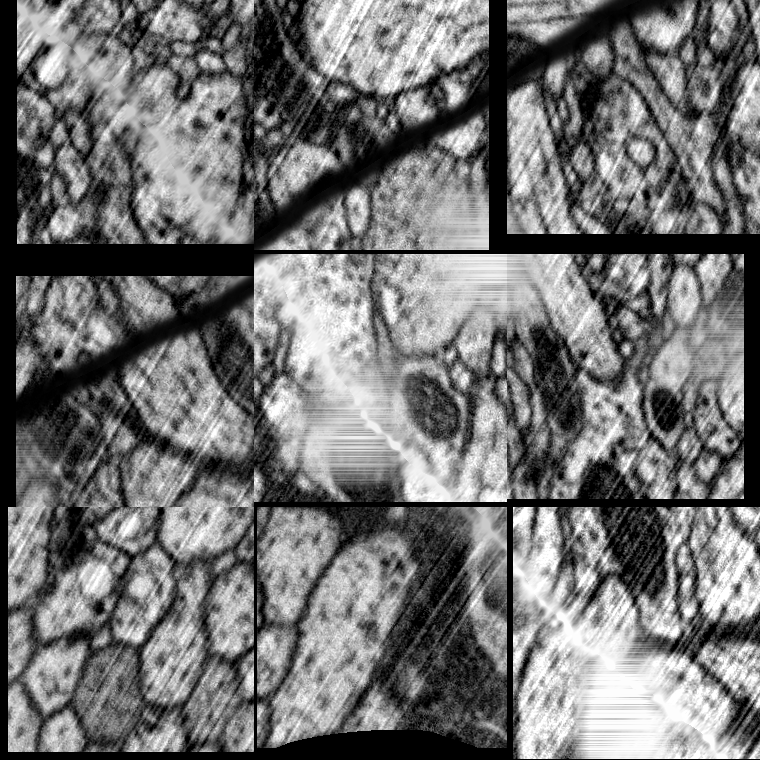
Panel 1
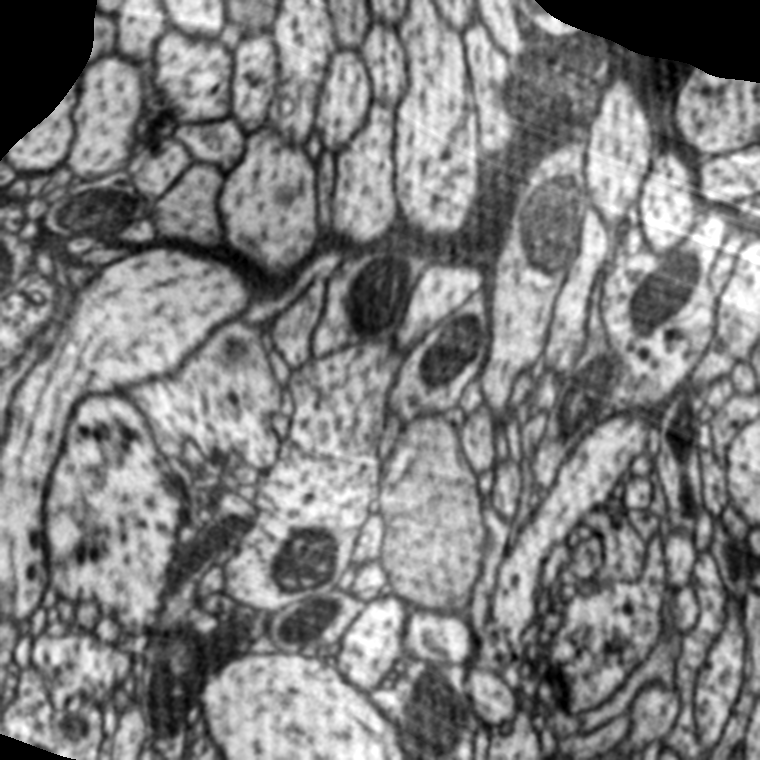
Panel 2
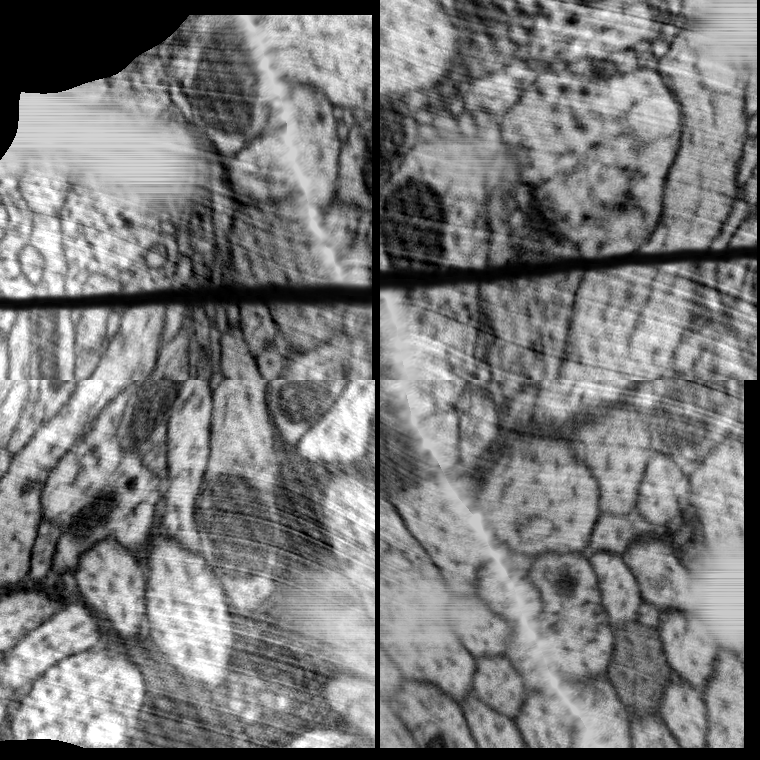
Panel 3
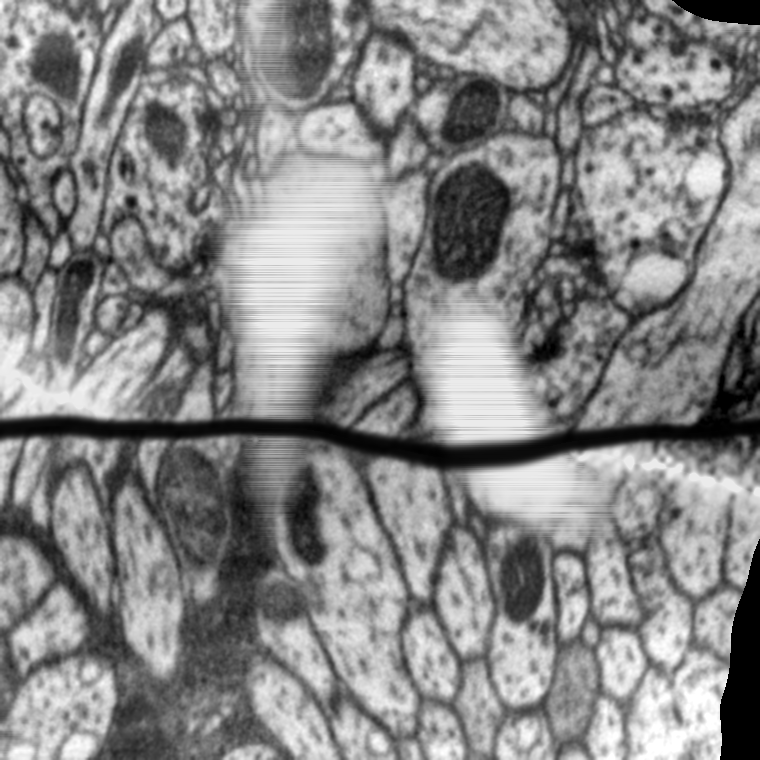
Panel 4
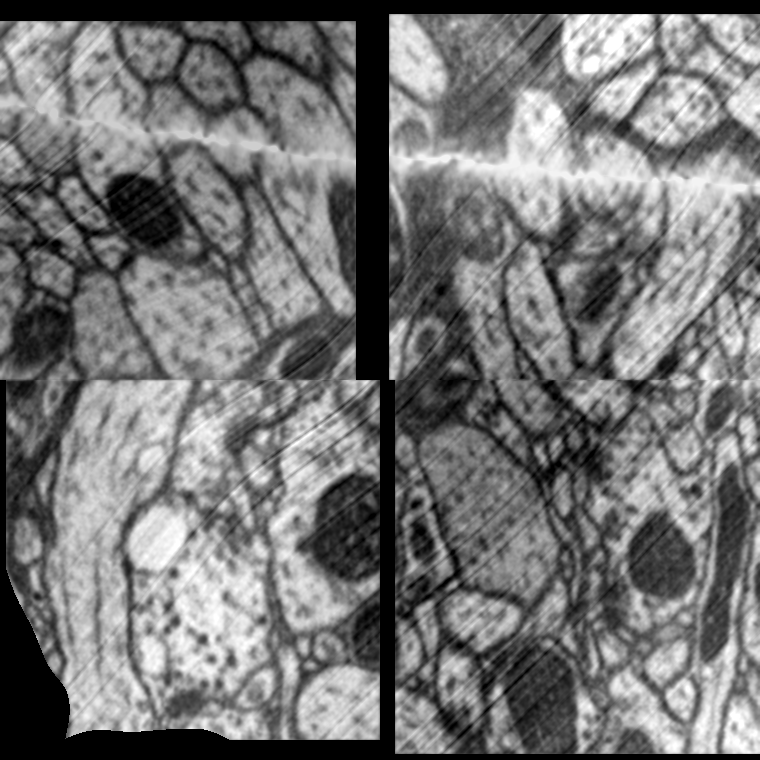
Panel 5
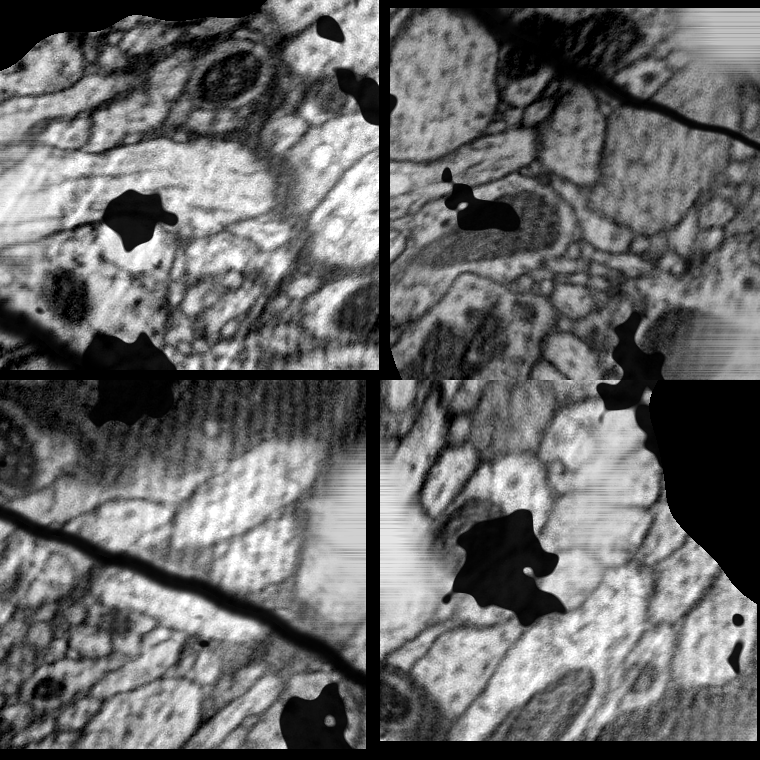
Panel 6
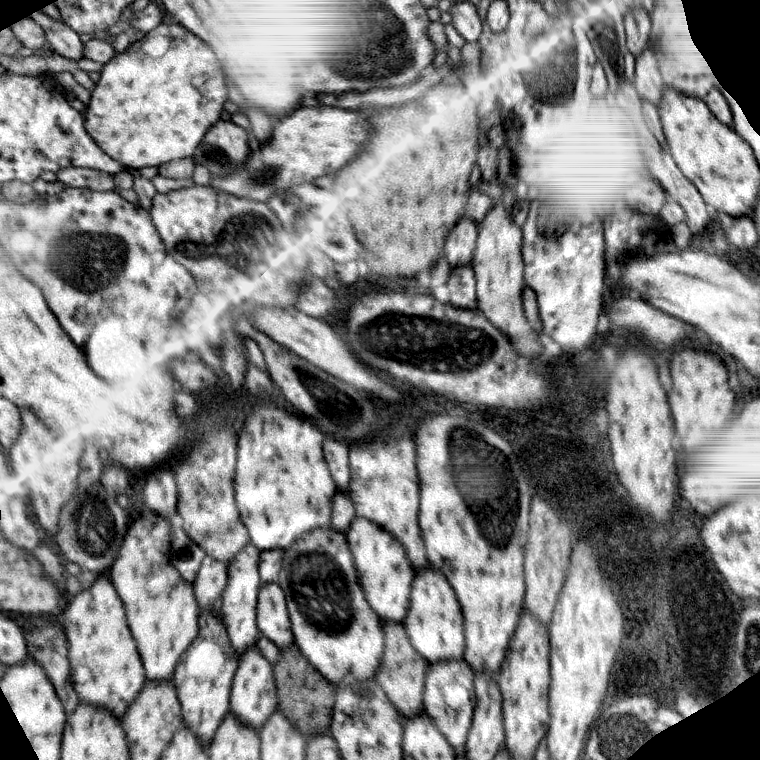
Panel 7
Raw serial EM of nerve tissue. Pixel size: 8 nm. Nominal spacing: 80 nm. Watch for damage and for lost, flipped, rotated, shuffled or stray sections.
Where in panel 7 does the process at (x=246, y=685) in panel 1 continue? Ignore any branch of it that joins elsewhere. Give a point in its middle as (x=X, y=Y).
(x=437, y=629)

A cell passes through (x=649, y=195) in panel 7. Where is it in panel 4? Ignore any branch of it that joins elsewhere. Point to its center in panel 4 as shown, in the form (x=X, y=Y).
(x=111, y=314)

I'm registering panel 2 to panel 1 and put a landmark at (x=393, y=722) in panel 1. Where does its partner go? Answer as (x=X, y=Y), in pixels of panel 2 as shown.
(x=499, y=51)

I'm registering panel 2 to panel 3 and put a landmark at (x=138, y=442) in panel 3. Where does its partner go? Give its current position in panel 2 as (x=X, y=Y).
(x=614, y=349)

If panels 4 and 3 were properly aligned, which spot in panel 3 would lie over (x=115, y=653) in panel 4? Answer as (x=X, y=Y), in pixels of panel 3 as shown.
(x=141, y=644)

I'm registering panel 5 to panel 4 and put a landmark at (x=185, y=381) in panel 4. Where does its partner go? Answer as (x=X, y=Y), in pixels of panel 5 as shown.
(x=565, y=357)

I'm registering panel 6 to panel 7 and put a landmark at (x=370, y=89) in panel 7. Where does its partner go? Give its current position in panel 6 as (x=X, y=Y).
(x=549, y=200)

